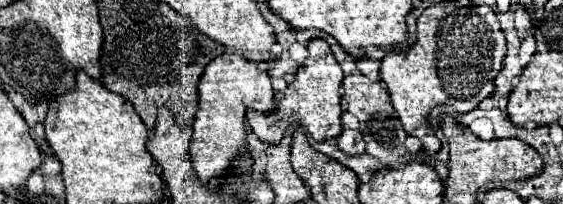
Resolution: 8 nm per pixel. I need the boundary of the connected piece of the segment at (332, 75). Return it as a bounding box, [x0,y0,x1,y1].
[246,39,342,145]

